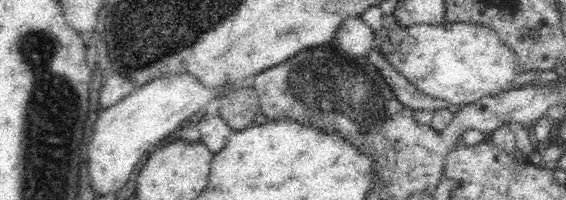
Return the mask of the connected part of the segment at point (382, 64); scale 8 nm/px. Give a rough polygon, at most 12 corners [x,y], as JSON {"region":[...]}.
{"region":[[373,47],[367,57],[402,105],[456,114],[457,104],[419,92]]}

